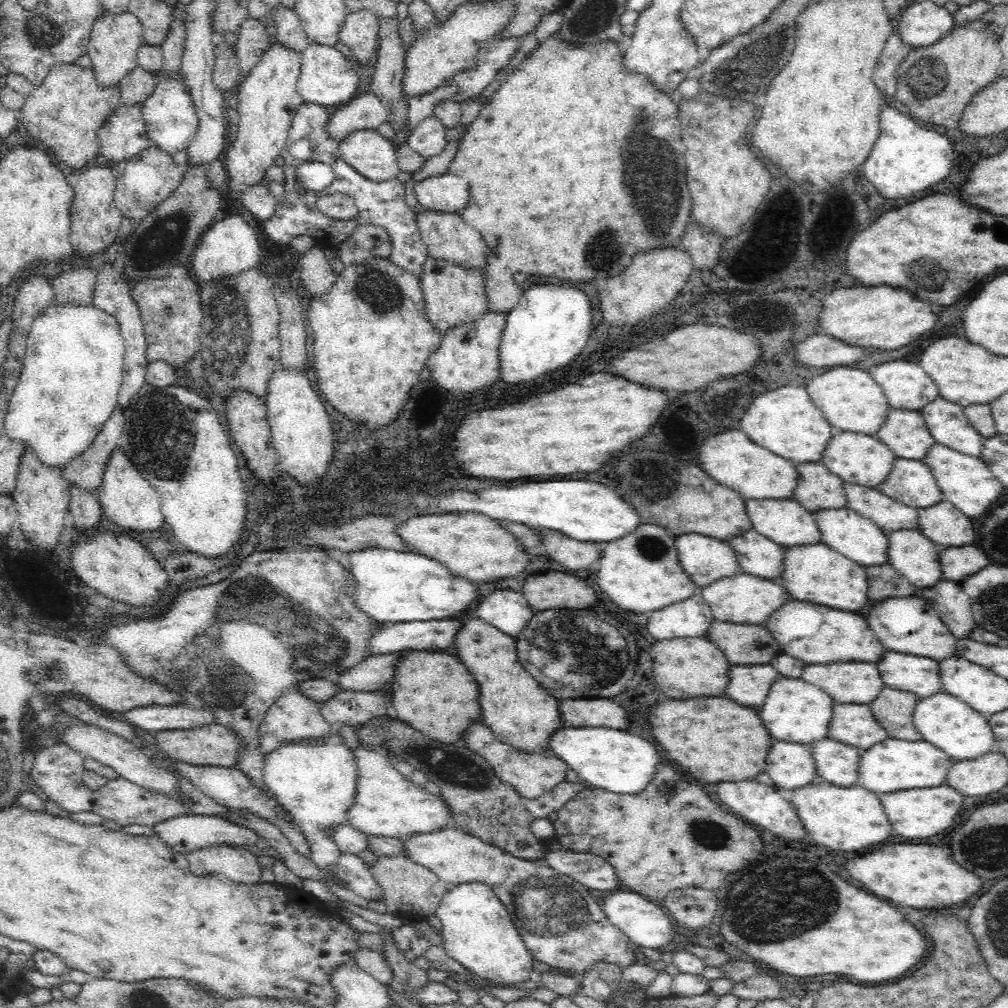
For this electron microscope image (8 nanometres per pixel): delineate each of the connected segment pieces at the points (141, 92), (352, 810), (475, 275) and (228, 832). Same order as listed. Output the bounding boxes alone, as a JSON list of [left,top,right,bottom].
[[119,66,157,106],[345,746,451,838],[420,254,489,330],[153,814,259,855]]

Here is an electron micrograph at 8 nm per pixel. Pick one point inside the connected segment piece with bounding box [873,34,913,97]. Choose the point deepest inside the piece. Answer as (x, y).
(895, 51)

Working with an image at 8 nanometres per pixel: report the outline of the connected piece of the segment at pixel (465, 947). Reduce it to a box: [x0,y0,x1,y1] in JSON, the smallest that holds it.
[434,882,533,984]

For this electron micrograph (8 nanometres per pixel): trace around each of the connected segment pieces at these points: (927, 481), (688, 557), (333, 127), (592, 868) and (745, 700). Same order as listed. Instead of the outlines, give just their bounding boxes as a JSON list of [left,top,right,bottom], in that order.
[[877,459,943,509],[674,533,743,589],[328,90,391,143],[538,850,620,891],[724,664,780,708]]

